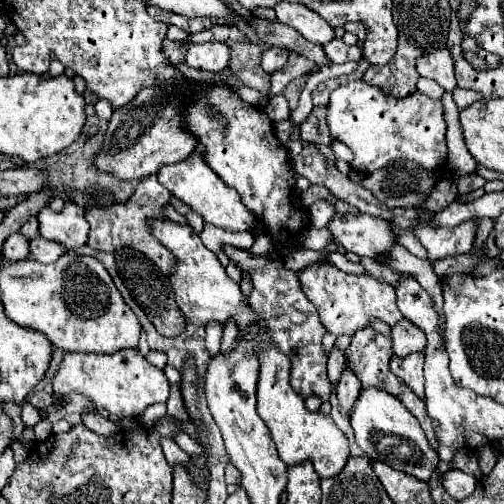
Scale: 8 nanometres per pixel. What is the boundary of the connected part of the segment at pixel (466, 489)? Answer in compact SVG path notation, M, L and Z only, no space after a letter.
M452 469L444 475L444 481L442 481L442 487L450 493L452 499L466 499L468 495L474 493L474 487L476 487L476 477L460 471L460 469Z

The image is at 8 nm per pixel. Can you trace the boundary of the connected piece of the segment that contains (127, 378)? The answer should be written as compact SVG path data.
M118 351L112 355L96 353L66 353L60 371L54 377L54 393L66 395L70 391L84 393L92 399L96 409L108 409L110 415L136 417L152 403L166 401L170 383L164 371L156 369L138 351Z

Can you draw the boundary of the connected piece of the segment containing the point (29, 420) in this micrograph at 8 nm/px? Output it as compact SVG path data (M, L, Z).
M24 403L22 405L22 423L24 423L24 427L34 427L38 421L40 421L40 415L38 415L38 409L36 407L32 407L30 403Z

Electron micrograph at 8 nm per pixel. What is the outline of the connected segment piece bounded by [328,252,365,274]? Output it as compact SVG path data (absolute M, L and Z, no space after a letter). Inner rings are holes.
M337 252L330 253L328 256L328 260L332 264L334 264L338 269L340 269L345 273L352 273L352 274L365 273L365 269L360 262L353 263L340 253Z

